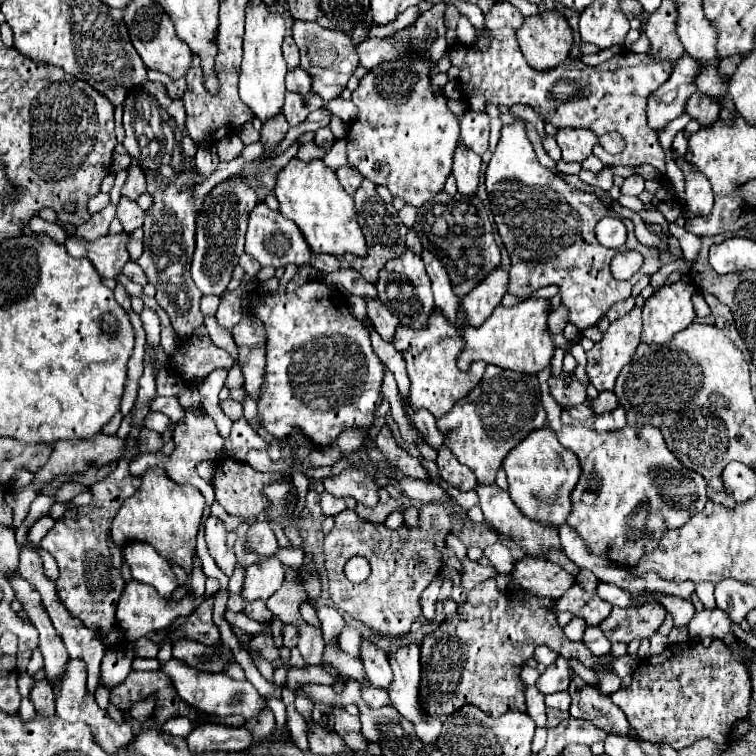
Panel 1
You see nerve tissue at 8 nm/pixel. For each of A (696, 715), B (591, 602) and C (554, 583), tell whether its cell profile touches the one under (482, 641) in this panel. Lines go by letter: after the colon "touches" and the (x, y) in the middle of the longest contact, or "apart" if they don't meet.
A: touches (636, 667)
B: touches (551, 609)
C: touches (536, 596)

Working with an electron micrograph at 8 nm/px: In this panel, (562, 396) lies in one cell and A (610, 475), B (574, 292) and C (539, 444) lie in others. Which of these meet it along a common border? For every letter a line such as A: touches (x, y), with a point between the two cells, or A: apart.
A: touches (551, 394)
B: apart
C: apart

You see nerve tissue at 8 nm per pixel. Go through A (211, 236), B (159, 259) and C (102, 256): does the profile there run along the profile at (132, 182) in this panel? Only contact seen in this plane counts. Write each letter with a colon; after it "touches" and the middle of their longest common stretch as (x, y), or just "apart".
A: apart
B: touches (143, 173)
C: apart

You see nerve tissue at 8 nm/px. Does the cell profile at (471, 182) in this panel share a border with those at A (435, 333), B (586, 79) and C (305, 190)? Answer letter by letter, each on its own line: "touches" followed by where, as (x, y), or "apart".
A: apart
B: apart
C: apart

